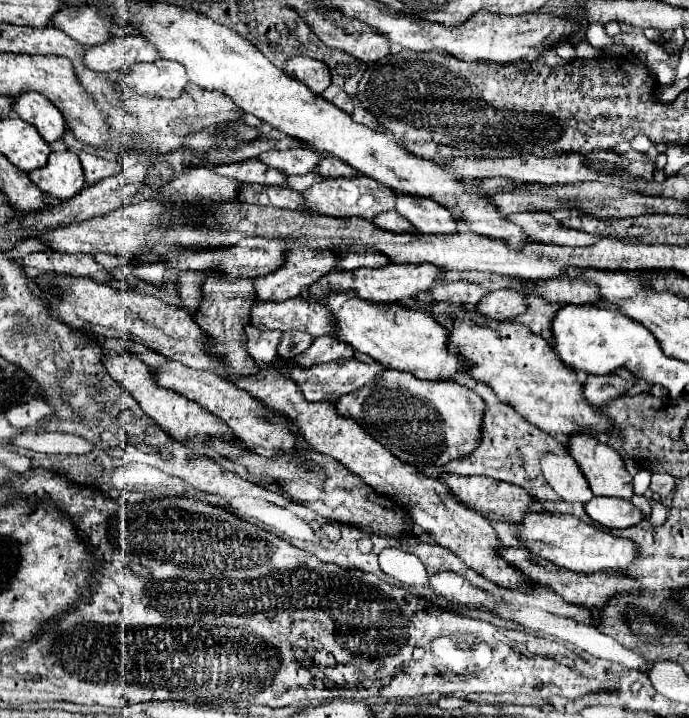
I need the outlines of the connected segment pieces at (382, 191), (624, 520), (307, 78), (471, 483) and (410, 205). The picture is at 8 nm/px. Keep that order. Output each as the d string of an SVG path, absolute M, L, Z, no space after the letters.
M357 177L357 179L323 179L321 183L313 185L311 189L303 191L303 197L307 201L309 211L317 211L323 215L333 215L341 219L349 217L363 217L363 219L373 219L379 213L393 211L397 193L383 183L377 183L369 177Z
M593 497L589 503L585 503L585 511L595 523L609 529L633 527L643 521L641 509L619 497Z
M295 55L291 59L291 65L293 67L289 67L289 73L297 81L307 85L313 93L319 95L331 85L331 69L323 61L305 55Z
M443 475L447 487L463 501L467 503L473 511L481 513L487 519L497 519L497 521L511 521L511 523L521 523L525 515L531 513L531 505L535 499L517 485L495 481L491 477L459 477L459 475Z
M399 197L397 211L411 221L411 225L419 233L431 233L431 235L451 235L457 231L457 221L451 217L451 213L431 199L421 197Z

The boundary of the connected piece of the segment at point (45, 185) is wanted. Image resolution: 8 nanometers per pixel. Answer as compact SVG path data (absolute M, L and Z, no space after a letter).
M73 151L51 153L47 165L37 171L31 171L29 177L43 193L59 201L75 197L85 187L83 167Z

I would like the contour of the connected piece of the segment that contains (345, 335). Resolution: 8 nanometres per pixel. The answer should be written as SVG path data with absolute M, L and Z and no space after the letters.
M353 291L331 293L325 299L325 307L331 311L335 325L333 337L367 353L381 365L397 371L409 371L419 379L453 379L453 373L461 369L461 357L447 351L447 331L429 313L409 309L399 303L371 303L357 297Z

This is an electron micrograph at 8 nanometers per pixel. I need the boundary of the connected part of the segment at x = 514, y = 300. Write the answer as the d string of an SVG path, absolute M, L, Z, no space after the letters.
M499 289L491 291L487 297L483 297L477 303L479 313L485 317L505 321L505 319L515 319L527 311L527 293L525 291L515 291L515 289Z

